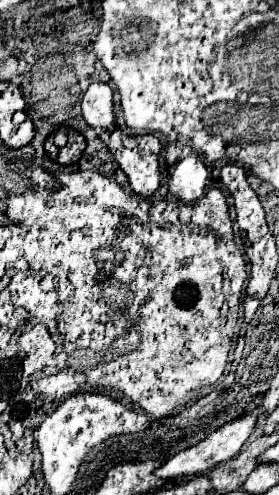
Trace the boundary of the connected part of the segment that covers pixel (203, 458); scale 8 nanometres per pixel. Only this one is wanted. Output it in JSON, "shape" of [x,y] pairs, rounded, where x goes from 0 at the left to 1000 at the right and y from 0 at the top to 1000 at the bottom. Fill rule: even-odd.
{"shape":[[[875,838],[875,842],[853,842],[810,859],[796,859],[789,867],[774,867],[767,875],[753,875],[738,887],[724,887],[717,895],[703,895],[695,903],[674,903],[645,915],[631,915],[616,927],[602,927],[581,943],[566,943],[552,956],[581,968],[631,968],[631,964],[681,964],[681,960],[710,960],[710,956],[738,956],[753,947],[767,947],[781,935],[796,931],[817,931],[832,927],[860,907],[867,899],[889,891],[896,875],[910,871],[918,863],[918,842],[910,838]]]}

